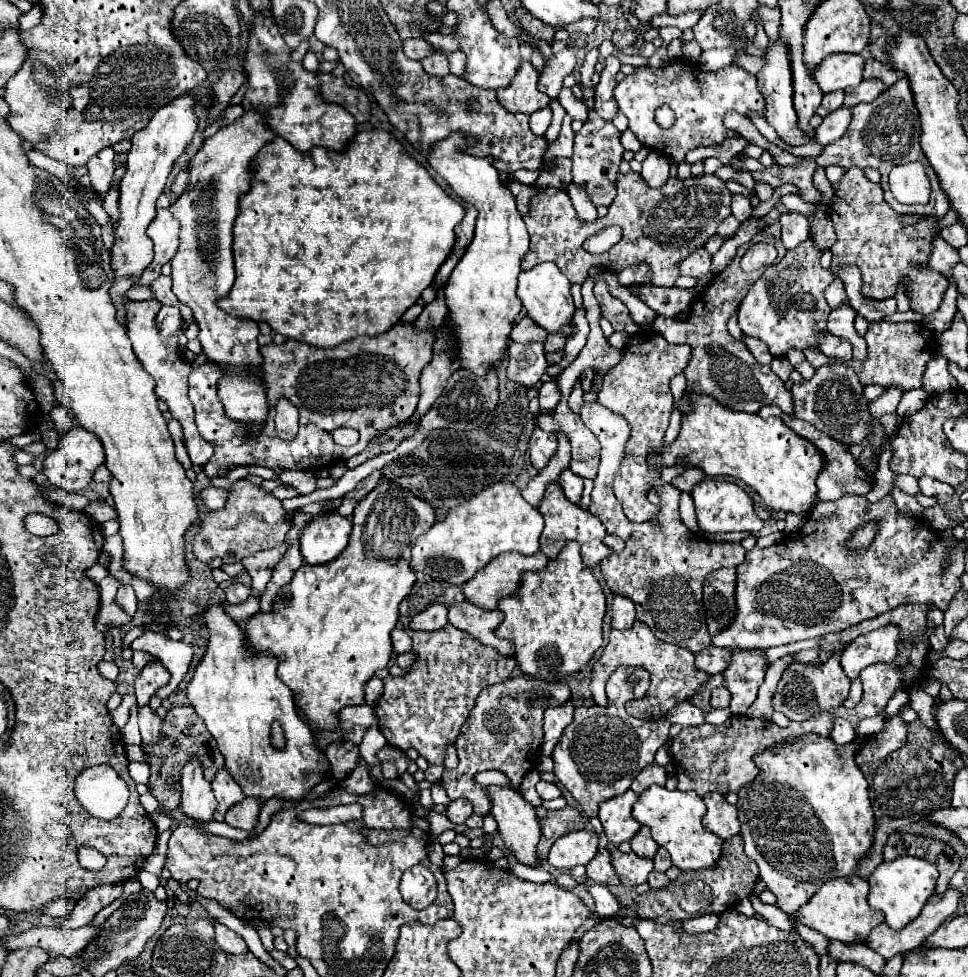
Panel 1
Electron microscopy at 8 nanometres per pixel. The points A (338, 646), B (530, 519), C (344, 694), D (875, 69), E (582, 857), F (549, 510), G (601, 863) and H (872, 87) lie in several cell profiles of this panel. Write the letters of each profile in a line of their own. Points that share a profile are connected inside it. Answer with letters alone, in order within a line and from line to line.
A C
B
D
E
F
G
H

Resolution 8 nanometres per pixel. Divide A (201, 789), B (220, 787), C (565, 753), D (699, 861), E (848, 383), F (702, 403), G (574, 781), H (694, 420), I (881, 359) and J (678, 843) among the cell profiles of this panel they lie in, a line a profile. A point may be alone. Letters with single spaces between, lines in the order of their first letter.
A
B
C G
D J
E
F H
I

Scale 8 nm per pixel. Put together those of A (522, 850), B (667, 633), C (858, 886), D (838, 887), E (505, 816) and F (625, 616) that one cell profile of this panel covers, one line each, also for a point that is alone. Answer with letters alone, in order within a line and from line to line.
A E
B
C D
F

